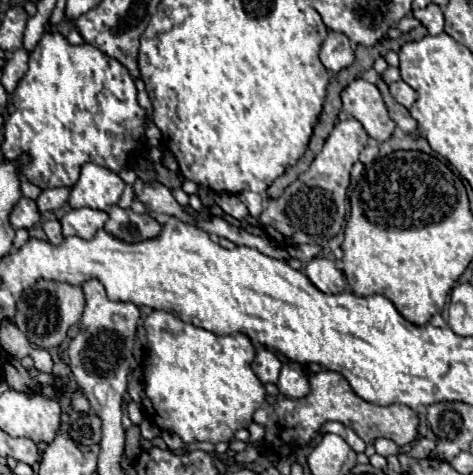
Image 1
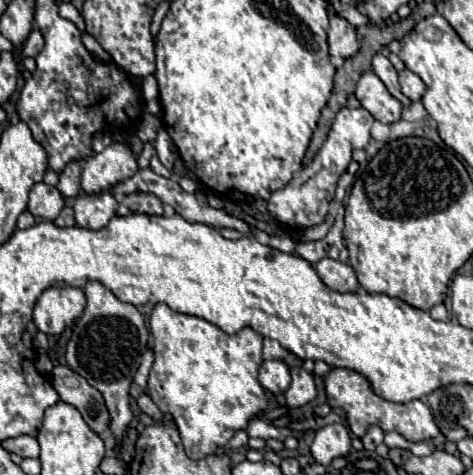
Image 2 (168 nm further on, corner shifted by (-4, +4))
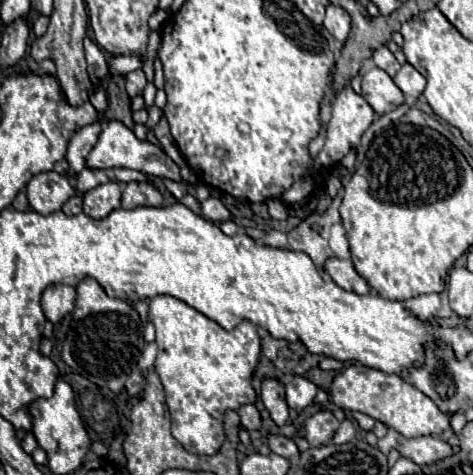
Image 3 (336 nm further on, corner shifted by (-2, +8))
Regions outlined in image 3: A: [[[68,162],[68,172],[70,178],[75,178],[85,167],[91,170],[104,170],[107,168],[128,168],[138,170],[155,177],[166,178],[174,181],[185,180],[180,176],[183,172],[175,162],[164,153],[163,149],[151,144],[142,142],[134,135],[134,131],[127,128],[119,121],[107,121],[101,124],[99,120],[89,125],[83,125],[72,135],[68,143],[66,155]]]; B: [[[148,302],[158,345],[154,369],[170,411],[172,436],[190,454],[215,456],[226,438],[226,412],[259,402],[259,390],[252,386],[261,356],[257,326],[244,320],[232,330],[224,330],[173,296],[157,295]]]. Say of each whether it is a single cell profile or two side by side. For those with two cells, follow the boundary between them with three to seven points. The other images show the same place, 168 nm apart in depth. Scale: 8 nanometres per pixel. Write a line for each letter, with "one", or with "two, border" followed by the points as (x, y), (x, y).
A: two, border (102, 124), (96, 142), (85, 158), (86, 166)
B: one

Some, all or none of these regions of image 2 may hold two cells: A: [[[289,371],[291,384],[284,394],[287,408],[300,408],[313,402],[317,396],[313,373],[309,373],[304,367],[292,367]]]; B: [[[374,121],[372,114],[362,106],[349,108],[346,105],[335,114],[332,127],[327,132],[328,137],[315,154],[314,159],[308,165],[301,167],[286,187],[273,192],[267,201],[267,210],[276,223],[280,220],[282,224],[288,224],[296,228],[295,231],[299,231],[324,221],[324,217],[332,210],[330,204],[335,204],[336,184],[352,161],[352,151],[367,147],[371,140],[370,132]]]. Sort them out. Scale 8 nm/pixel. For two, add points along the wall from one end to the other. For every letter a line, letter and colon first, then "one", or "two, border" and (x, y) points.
A: one
B: one

